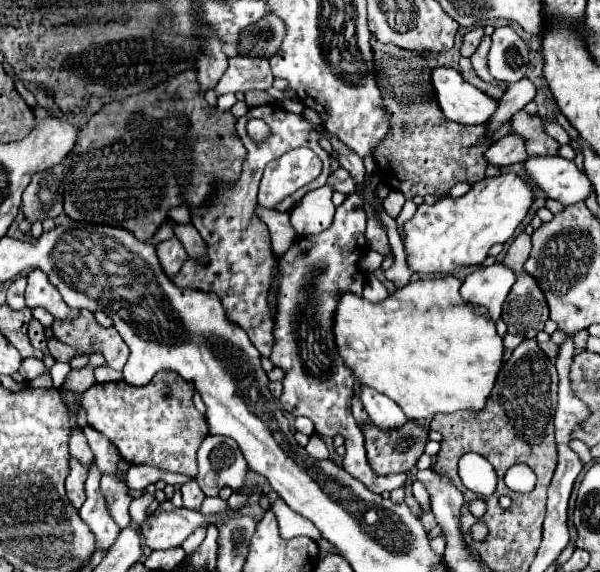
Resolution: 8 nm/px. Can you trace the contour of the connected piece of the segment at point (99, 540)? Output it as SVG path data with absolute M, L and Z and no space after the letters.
M91 466L87 482L85 482L87 500L79 508L79 514L81 514L81 520L89 526L89 530L95 536L95 548L107 552L113 546L113 542L117 540L119 526L113 522L113 518L109 516L109 512L105 508L99 480L101 480L101 472L97 470L97 466Z

